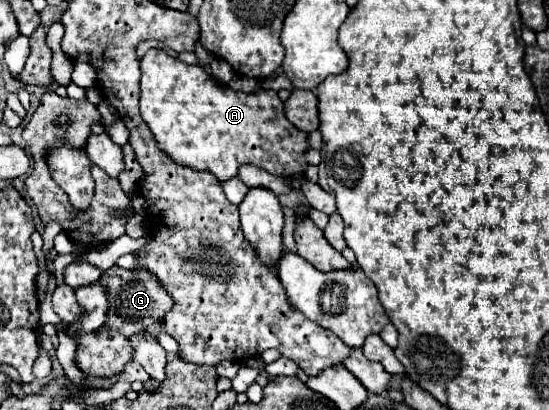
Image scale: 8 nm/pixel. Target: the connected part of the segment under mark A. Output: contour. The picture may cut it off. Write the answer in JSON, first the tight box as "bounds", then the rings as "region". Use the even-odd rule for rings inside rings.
{"bounds":[139,48,309,182],"region":[[[151,48],[141,58],[141,98],[139,98],[141,118],[149,126],[157,146],[165,152],[175,164],[189,166],[197,172],[211,172],[219,182],[231,180],[237,176],[239,166],[253,164],[269,174],[291,178],[295,174],[305,174],[309,162],[305,152],[309,146],[309,134],[299,132],[293,124],[287,126],[283,112],[283,102],[275,90],[259,90],[253,94],[233,92],[229,86],[219,86],[211,80],[201,66],[187,66],[177,58],[167,56],[161,50]]]}

